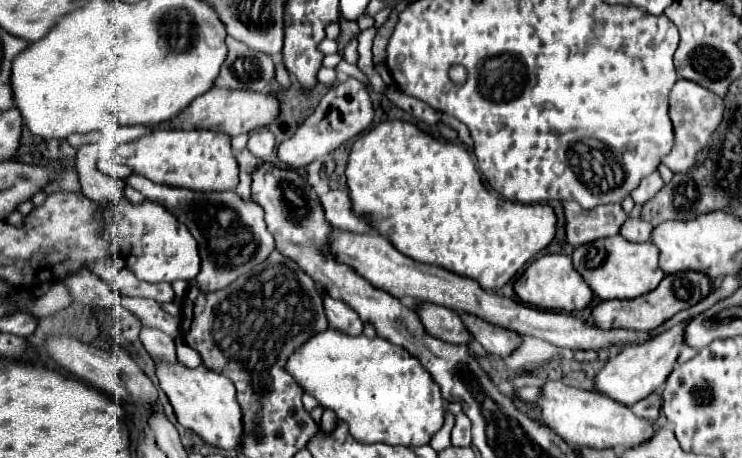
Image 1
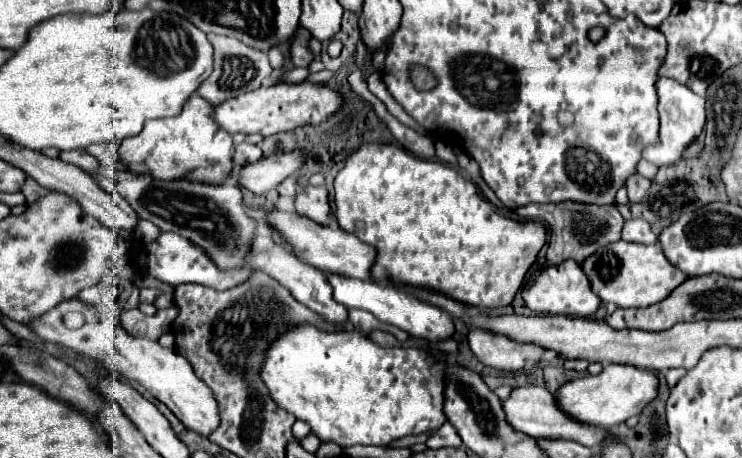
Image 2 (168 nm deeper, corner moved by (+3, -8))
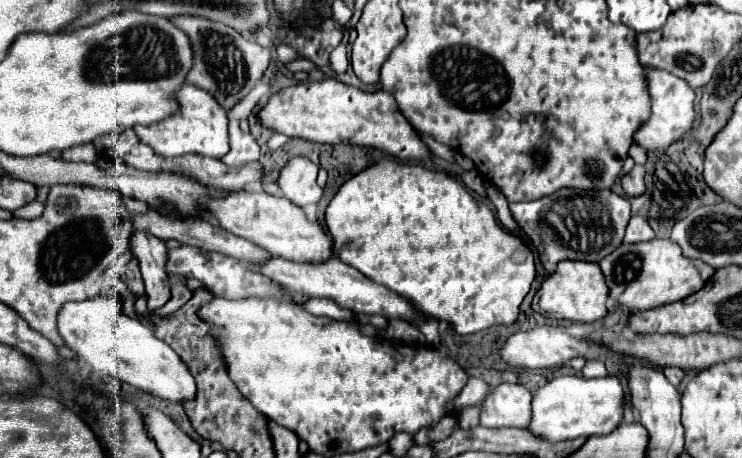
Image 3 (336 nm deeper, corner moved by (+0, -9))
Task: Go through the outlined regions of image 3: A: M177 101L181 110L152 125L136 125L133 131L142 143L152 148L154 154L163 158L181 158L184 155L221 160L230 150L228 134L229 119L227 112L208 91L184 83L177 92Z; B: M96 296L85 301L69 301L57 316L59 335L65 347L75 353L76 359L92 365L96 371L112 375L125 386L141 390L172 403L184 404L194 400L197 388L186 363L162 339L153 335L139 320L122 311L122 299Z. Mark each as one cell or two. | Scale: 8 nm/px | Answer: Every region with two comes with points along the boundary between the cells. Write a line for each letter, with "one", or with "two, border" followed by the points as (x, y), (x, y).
A: one
B: one

